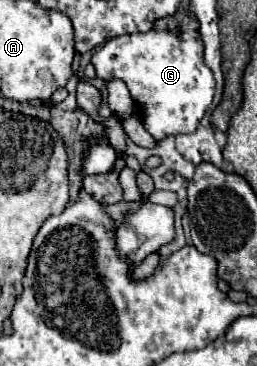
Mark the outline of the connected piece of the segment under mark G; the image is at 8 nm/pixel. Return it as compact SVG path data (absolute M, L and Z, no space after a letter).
M190 20L186 26L182 26L182 34L176 36L174 32L146 32L146 34L126 34L108 40L104 46L96 48L92 56L92 64L96 66L96 76L100 80L122 80L126 82L140 114L146 130L152 134L152 138L160 140L166 136L176 136L180 132L194 132L200 124L206 108L212 104L214 96L214 76L202 62L202 42L196 34L198 22Z

